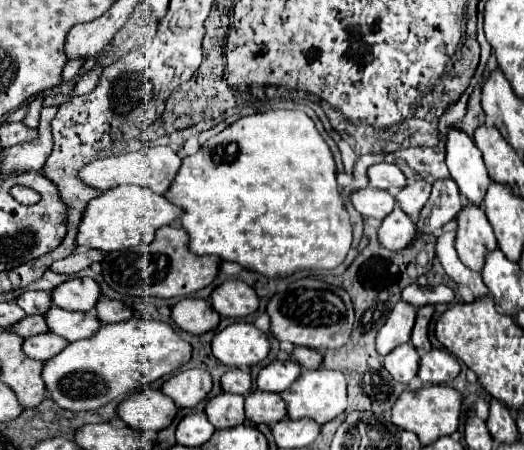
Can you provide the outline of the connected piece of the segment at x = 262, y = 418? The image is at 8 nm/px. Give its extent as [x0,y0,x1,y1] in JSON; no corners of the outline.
[246,392,286,424]

